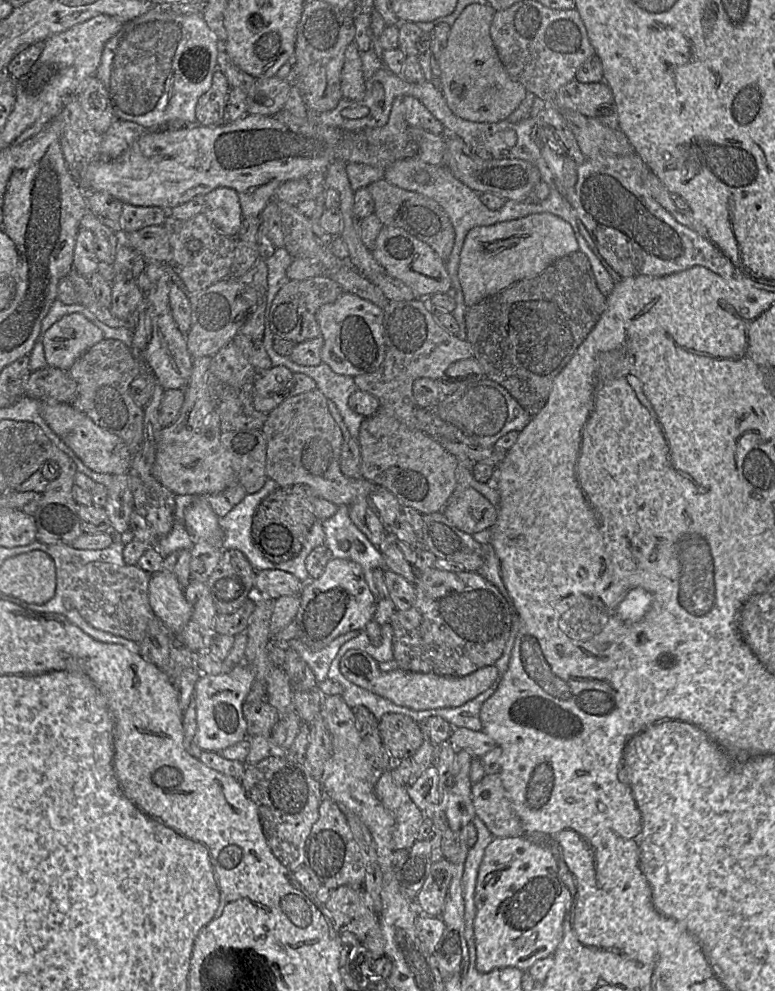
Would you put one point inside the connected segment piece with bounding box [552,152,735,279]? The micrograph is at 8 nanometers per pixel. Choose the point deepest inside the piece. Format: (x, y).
(634, 235)

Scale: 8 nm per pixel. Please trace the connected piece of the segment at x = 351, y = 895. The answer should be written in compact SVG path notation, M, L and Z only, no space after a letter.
M339 886L324 903L331 913L334 927L339 933L351 932L363 944L371 959L378 962L385 954L378 914L372 908L363 888Z

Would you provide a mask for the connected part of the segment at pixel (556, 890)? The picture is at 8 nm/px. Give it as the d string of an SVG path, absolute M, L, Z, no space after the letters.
M526 836L494 838L481 861L475 887L474 937L476 967L481 973L515 967L527 971L537 960L553 956L563 937L563 923L571 904L568 887L561 878L551 849Z

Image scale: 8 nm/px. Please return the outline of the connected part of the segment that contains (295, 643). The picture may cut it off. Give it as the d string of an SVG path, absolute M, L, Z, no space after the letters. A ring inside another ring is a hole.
M350 631L335 638L327 647L313 652L305 647L297 638L290 639L287 646L298 652L308 664L317 682L328 679L330 666L338 654L340 647L348 640L359 636L362 631Z

